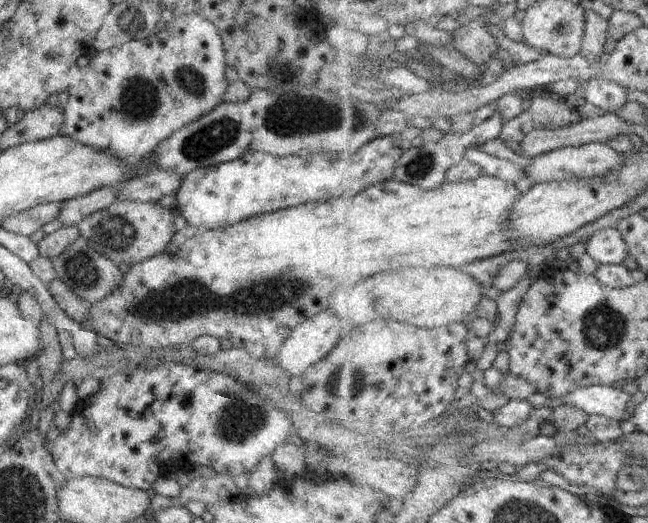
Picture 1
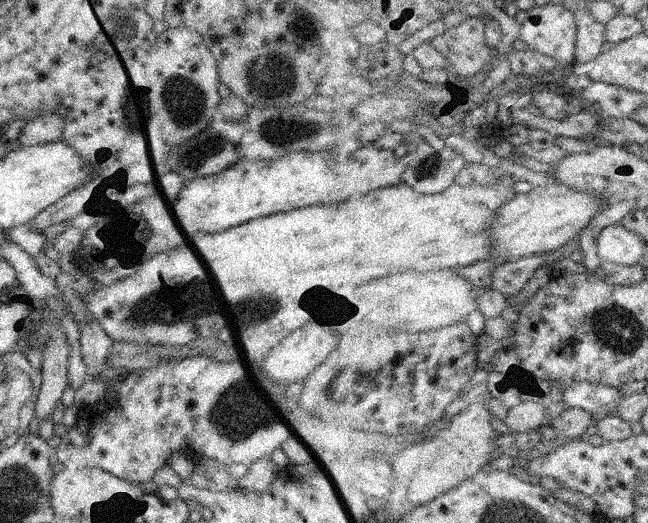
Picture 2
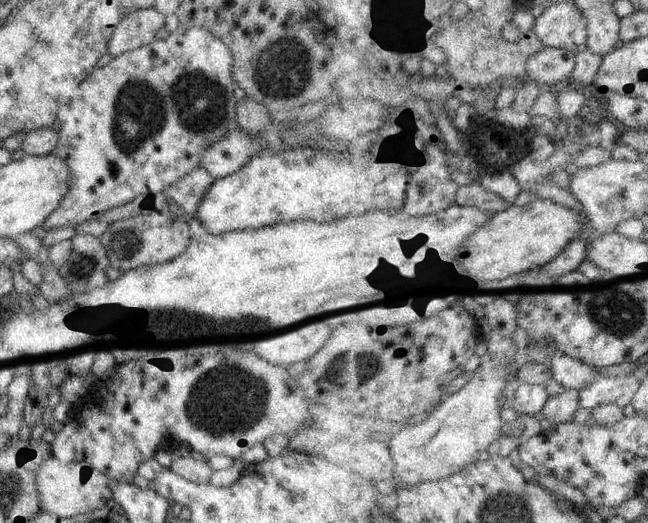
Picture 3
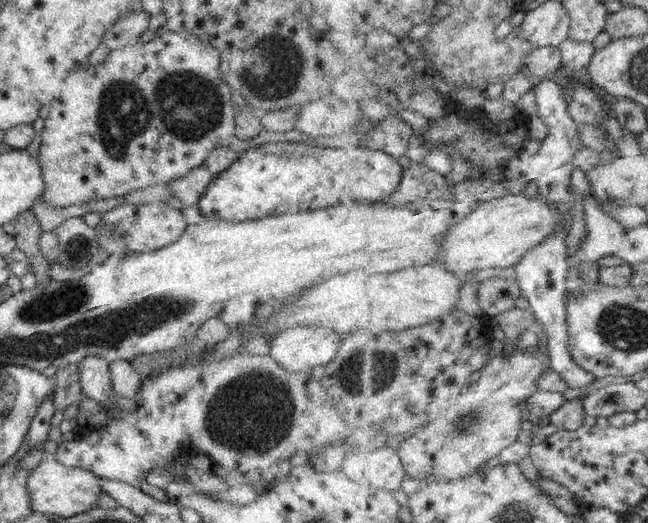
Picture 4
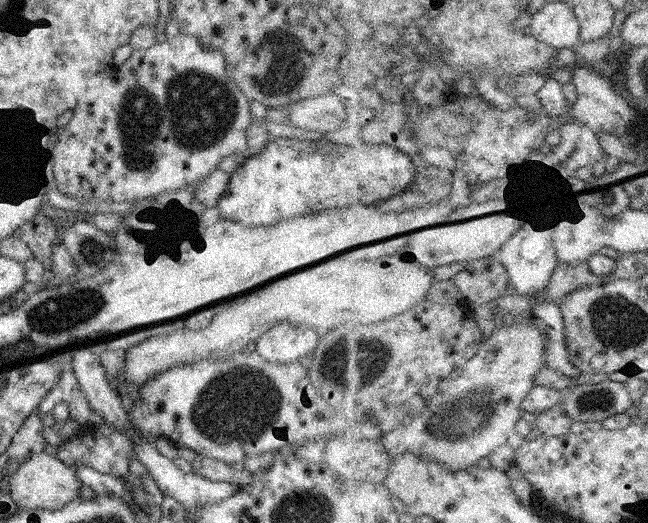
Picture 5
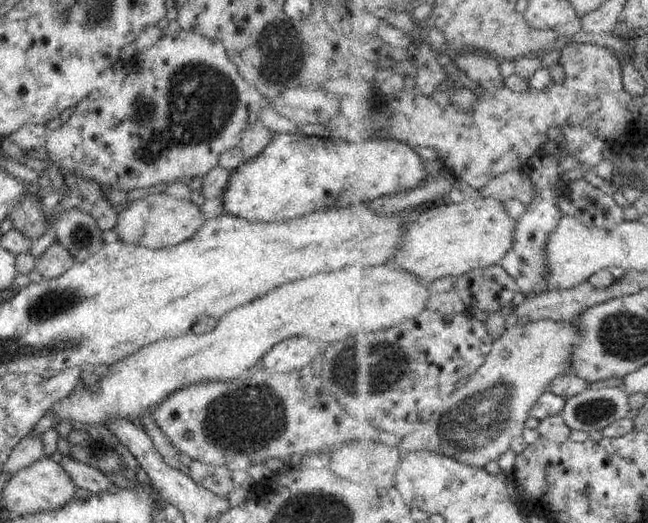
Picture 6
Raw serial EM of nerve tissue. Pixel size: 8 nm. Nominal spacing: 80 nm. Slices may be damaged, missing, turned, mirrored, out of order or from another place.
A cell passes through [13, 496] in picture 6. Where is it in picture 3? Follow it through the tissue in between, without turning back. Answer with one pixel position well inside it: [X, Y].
[68, 490]

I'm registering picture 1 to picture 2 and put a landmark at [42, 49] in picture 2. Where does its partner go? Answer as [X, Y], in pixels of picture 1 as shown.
[35, 46]

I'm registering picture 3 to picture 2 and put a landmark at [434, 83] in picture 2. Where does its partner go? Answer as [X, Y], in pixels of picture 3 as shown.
[448, 84]

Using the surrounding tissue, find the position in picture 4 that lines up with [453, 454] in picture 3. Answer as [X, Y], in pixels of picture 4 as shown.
[466, 461]

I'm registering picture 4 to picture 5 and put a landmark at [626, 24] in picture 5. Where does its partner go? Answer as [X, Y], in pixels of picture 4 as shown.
[616, 17]

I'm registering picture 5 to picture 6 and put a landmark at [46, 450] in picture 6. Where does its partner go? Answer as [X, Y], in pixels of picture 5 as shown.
[43, 444]

